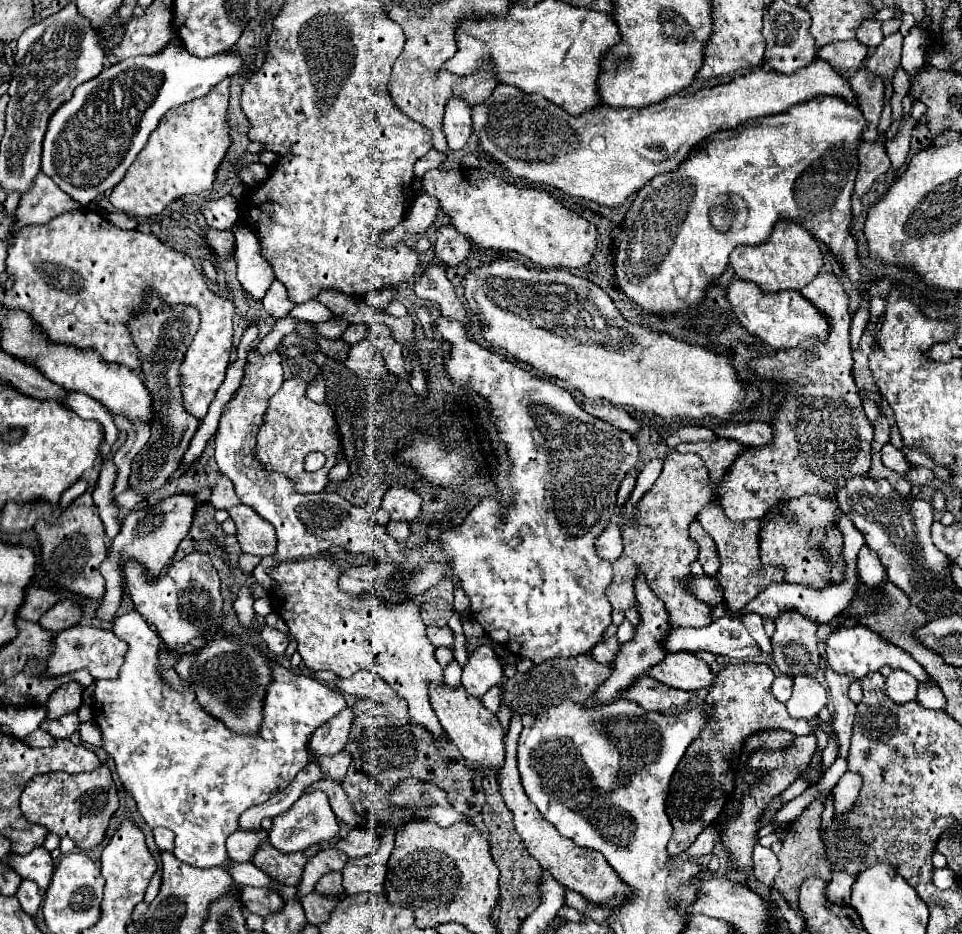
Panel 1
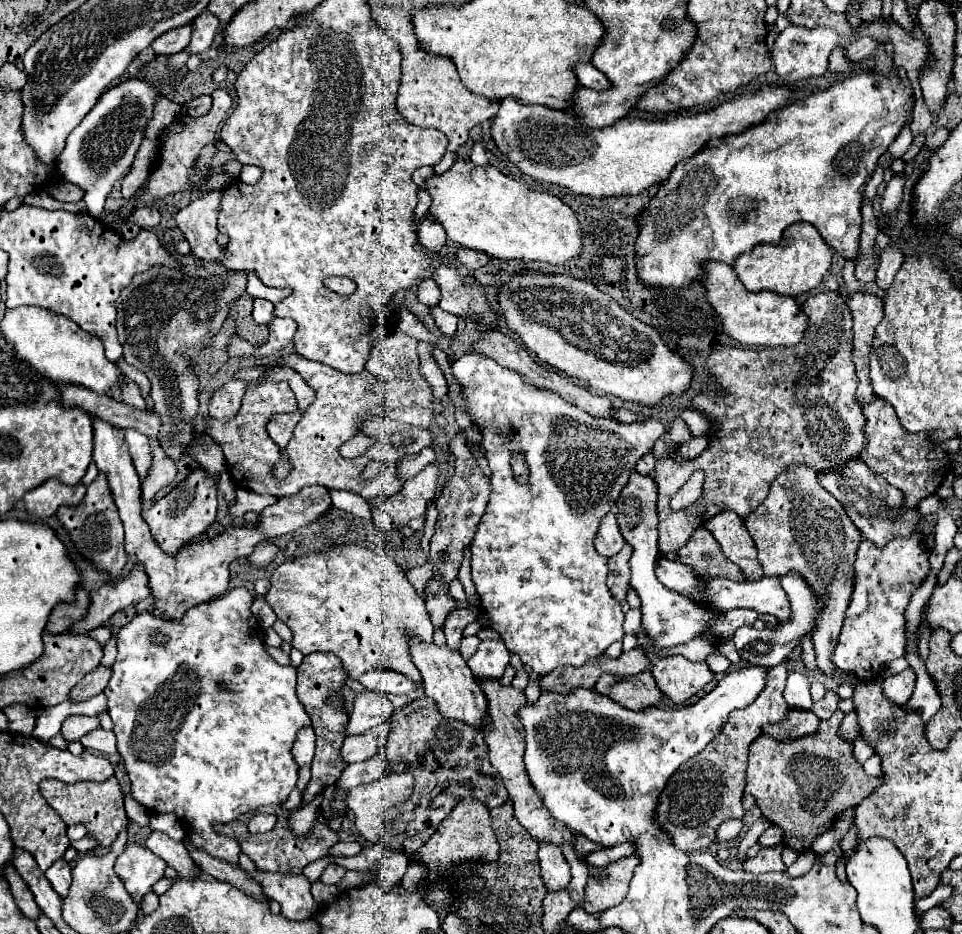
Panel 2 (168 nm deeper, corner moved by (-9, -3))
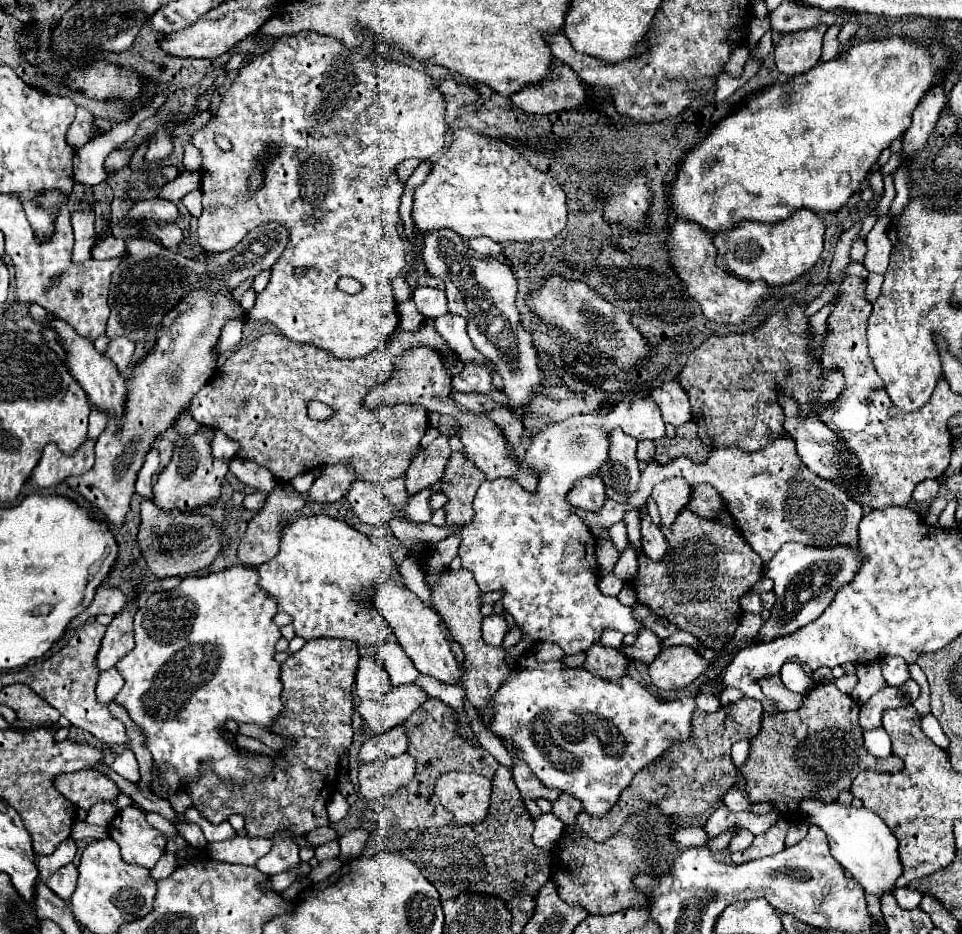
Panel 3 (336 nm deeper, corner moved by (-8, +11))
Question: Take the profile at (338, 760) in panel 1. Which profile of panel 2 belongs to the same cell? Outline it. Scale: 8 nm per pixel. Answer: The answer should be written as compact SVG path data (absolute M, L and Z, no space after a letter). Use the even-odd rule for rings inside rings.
M383 722L373 730L367 730L359 736L349 736L343 742L343 760L347 764L353 762L363 762L371 756L375 756L377 752L383 750L383 744L387 742L387 732L391 732L391 722Z

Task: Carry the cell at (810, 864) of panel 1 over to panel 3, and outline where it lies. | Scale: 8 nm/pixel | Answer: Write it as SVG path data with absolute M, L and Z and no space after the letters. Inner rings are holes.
M816 684L810 694L804 698L802 706L794 712L782 714L764 714L760 732L750 740L750 758L742 768L742 776L746 780L746 794L750 802L770 802L776 812L788 822L800 822L804 816L800 814L802 800L820 800L832 802L840 792L850 790L850 784L858 772L874 770L874 772L898 772L902 770L902 760L898 756L874 758L866 752L862 742L862 730L858 726L858 702L854 702L848 694L842 694L832 684Z

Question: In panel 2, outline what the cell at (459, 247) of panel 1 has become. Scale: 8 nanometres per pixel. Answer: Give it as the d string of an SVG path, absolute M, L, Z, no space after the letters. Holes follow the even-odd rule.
M459 248L457 252L457 262L467 266L469 270L475 270L475 268L481 268L489 262L489 256L487 254L481 254L481 252L475 252L475 250L467 250L467 248Z

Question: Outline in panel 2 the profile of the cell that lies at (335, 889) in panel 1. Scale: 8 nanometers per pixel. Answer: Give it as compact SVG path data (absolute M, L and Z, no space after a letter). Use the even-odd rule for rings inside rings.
M329 864L325 870L323 870L323 874L321 874L321 882L325 882L325 884L339 884L341 882L341 878L345 876L345 868L343 866L333 866L333 864Z

